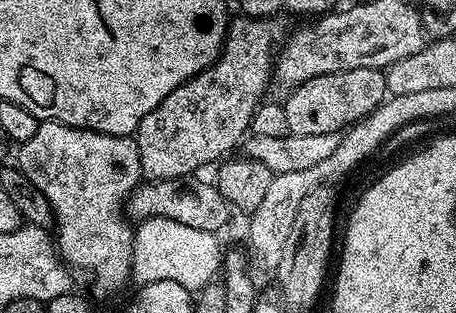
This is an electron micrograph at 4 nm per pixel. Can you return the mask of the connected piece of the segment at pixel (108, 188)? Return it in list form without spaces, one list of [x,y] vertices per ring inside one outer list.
[[[52,119],[40,122],[37,133],[29,137],[19,148],[17,166],[52,206],[55,215],[53,242],[60,259],[76,272],[84,271],[95,278],[95,291],[99,295],[111,295],[122,289],[131,279],[131,258],[135,233],[125,218],[125,204],[144,178],[139,160],[139,150],[130,135],[110,135],[80,127],[70,127]]]

